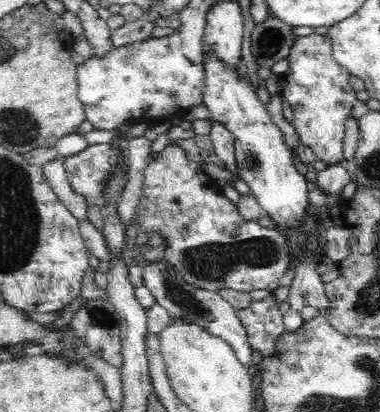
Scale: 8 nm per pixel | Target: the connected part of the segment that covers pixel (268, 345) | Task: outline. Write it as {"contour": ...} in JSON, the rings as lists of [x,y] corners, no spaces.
{"contour":[[[270,295],[261,302],[252,302],[247,308],[236,309],[236,313],[246,328],[252,349],[270,357],[275,352],[277,339],[286,332],[284,313],[275,299]]]}

